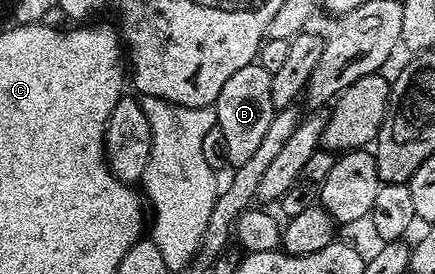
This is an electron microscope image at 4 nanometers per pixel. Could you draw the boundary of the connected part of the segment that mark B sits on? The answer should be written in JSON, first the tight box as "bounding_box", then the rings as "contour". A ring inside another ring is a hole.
{"bounding_box":[212,62,276,165],"contour":[[[257,62],[244,66],[244,70],[236,70],[236,74],[224,82],[224,90],[220,90],[212,106],[218,115],[217,128],[224,134],[228,145],[228,165],[248,162],[260,147],[268,126],[272,126],[276,111],[272,106],[272,74]]]}

